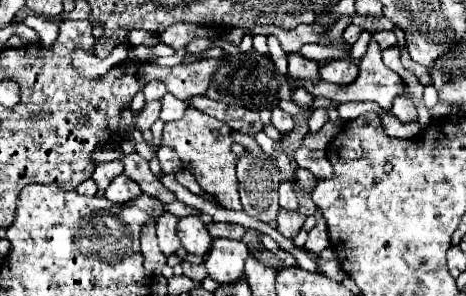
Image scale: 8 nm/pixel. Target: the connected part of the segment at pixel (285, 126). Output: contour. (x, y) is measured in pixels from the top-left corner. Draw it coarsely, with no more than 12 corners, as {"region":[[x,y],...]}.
{"region":[[279,107],[273,109],[271,123],[280,133],[291,133],[293,119]]}

